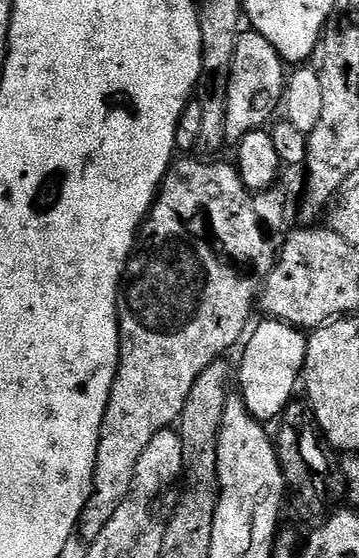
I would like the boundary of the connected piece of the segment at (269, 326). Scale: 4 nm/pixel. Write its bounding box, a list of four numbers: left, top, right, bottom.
[236,320,307,424]

